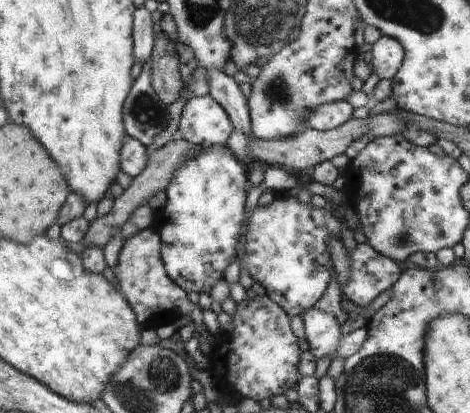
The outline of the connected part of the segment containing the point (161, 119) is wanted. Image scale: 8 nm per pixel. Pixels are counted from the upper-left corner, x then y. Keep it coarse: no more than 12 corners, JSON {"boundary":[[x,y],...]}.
{"boundary":[[151,55],[123,104],[126,135],[149,147],[169,121]]}

